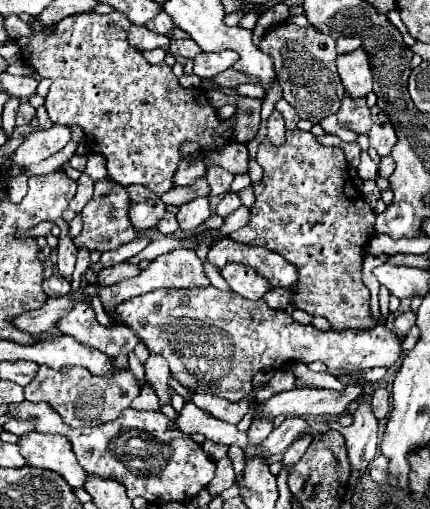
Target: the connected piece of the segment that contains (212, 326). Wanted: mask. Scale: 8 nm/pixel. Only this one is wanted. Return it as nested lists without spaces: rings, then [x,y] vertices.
[[[216,287],[206,289],[156,289],[146,295],[124,301],[116,309],[120,321],[136,331],[148,351],[166,357],[170,363],[172,377],[184,387],[196,393],[210,393],[228,401],[244,399],[252,389],[252,377],[266,367],[280,369],[290,361],[322,361],[330,371],[364,371],[372,367],[390,367],[400,355],[400,337],[386,325],[376,325],[370,329],[344,329],[344,331],[318,331],[312,325],[300,325],[290,315],[278,309],[270,309],[264,299],[248,301],[238,293],[224,293]]]

